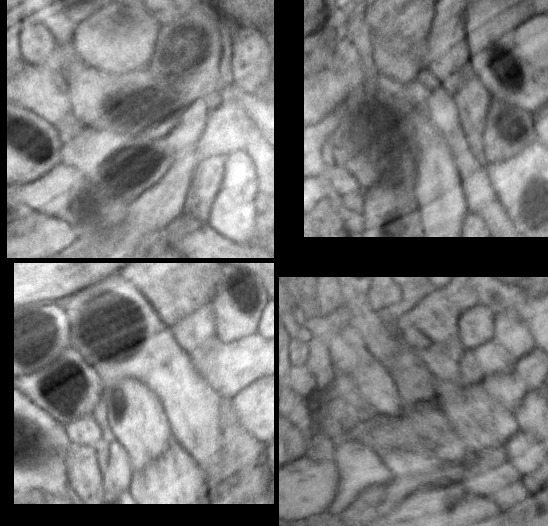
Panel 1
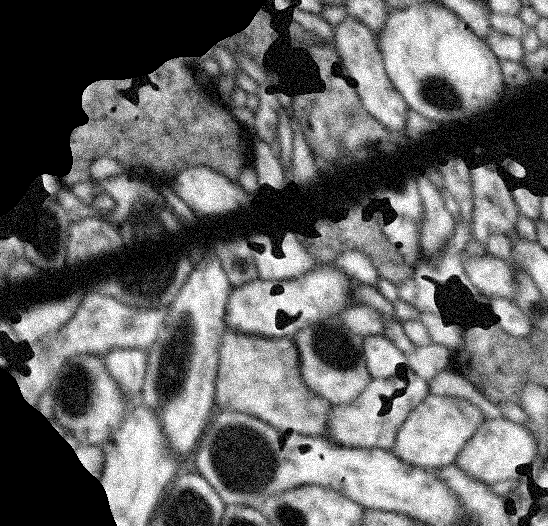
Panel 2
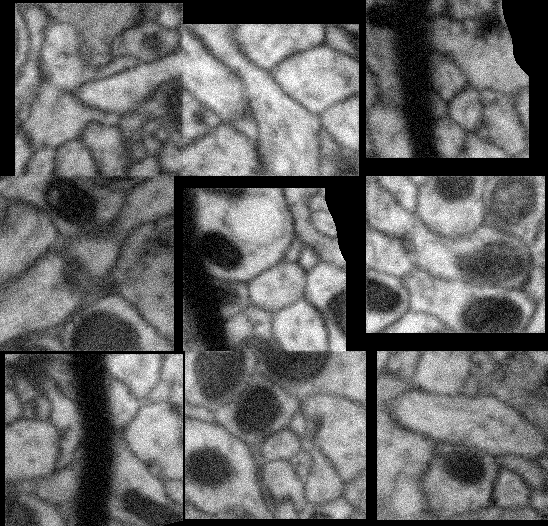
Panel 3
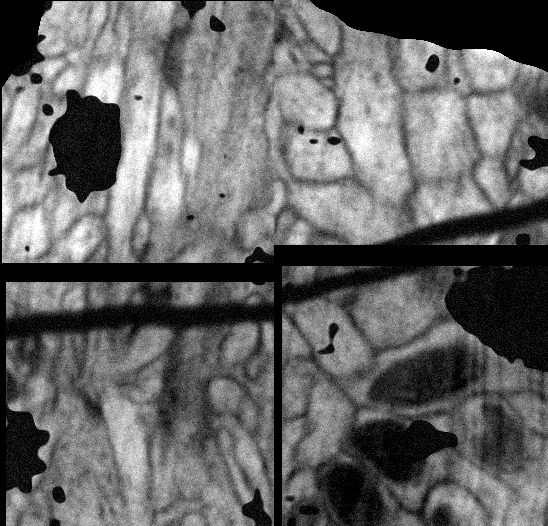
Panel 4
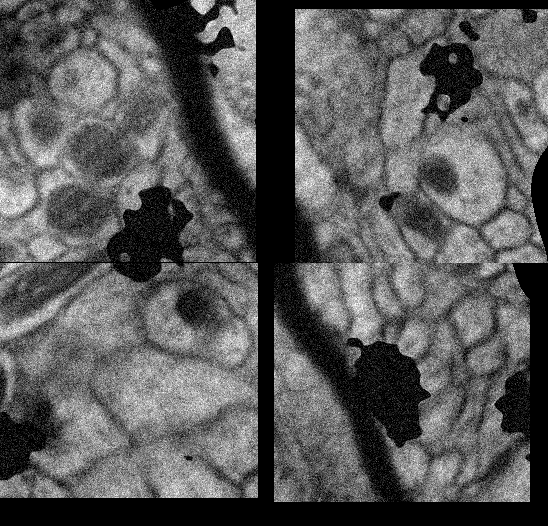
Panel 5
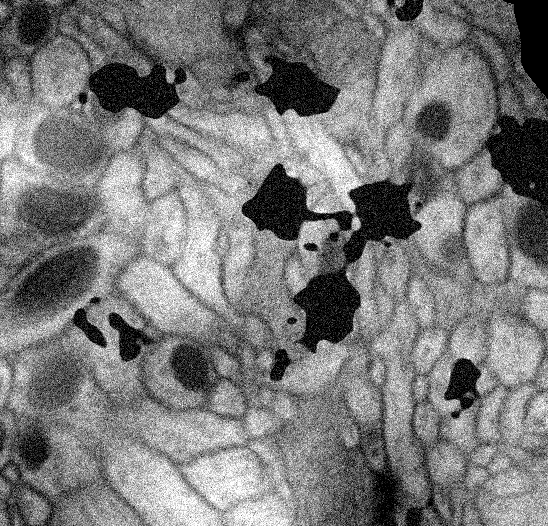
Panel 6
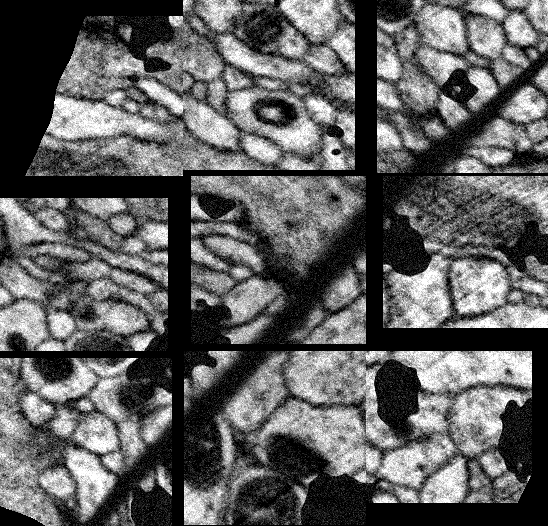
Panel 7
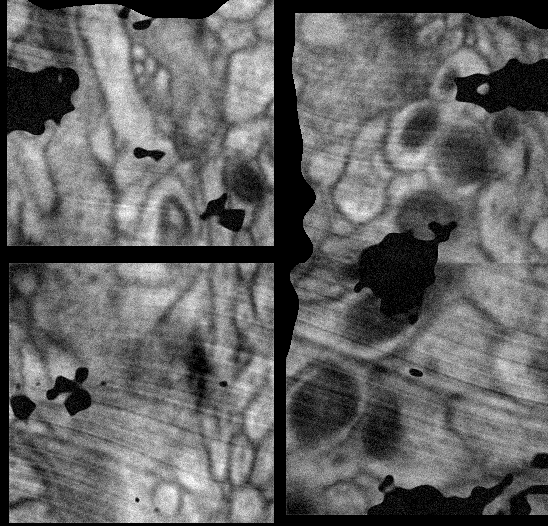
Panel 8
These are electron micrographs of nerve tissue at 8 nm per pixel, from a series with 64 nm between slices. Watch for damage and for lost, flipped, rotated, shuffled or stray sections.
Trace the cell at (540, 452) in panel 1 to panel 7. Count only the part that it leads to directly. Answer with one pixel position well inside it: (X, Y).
(520, 103)

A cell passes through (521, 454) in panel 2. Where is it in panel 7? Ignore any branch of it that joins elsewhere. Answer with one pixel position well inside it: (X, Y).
(476, 286)

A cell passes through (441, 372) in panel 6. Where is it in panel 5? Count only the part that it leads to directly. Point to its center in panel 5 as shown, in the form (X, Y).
(445, 348)

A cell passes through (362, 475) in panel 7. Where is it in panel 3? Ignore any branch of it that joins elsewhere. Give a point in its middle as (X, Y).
(323, 486)

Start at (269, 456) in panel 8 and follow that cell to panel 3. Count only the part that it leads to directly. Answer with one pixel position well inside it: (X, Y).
(133, 361)

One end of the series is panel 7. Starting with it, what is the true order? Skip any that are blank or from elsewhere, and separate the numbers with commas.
7, 8, 5, 4, 6, 2, 1, 3

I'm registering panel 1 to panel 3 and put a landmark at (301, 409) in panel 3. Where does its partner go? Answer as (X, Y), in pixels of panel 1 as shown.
(105, 392)

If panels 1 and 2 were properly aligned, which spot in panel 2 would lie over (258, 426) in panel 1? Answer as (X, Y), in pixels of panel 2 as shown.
(442, 451)

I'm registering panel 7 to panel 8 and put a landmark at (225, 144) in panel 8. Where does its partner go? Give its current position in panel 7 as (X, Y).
(220, 32)

